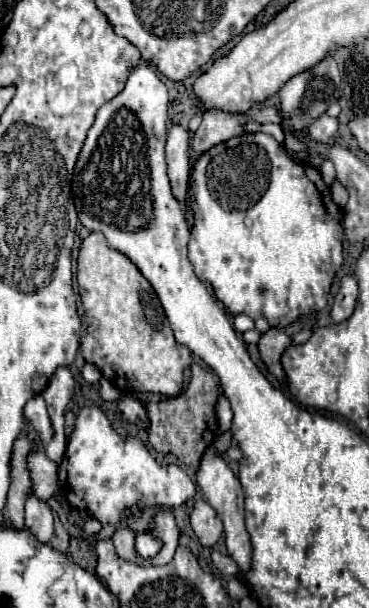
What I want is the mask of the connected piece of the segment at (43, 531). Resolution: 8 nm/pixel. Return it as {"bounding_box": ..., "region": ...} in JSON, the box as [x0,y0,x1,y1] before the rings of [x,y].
{"bounding_box":[26,494,54,544],"region":[[[34,494],[26,500],[26,528],[40,544],[50,544],[54,536],[54,518],[48,504],[40,502]]]}

